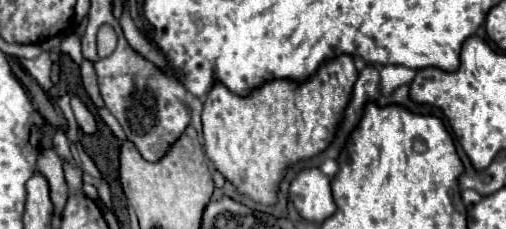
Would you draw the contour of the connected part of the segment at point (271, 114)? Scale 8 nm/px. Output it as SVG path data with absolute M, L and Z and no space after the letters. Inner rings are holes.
M343 54L321 66L317 74L303 84L295 84L289 80L273 80L245 98L229 92L221 84L215 84L213 90L207 94L201 114L205 154L209 162L217 172L223 174L225 180L229 180L235 186L239 194L249 196L257 204L265 206L277 204L279 182L283 180L289 166L299 160L315 158L333 142L337 126L343 120L343 112L351 102L355 80L357 80L357 68L353 66L353 58Z

